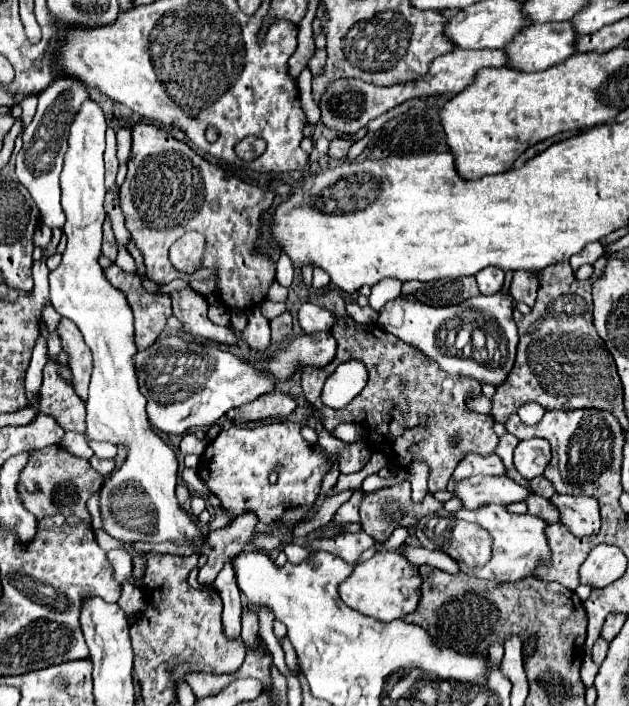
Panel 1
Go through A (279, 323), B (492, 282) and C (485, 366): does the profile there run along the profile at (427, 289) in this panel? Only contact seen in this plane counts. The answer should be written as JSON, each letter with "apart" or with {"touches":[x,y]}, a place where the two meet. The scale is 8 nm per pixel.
{"A":"apart","B":{"touches":[477,284]},"C":{"touches":[446,305]}}

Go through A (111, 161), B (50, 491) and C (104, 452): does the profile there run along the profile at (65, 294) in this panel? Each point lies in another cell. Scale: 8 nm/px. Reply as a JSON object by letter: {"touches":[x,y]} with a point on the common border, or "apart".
{"A":{"touches":[103,159]},"B":{"touches":[65,449]},"C":{"touches":[98,441]}}

